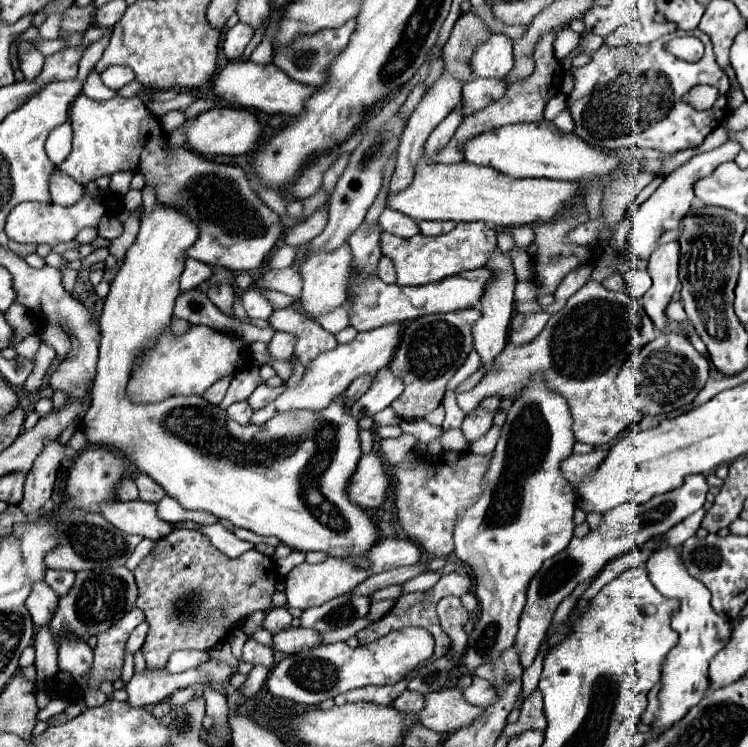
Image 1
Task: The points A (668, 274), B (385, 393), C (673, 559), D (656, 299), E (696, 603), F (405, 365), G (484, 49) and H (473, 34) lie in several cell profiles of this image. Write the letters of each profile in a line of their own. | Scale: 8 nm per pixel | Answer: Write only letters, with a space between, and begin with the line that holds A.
A D
B
C E
F
G
H

